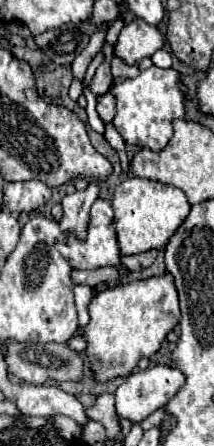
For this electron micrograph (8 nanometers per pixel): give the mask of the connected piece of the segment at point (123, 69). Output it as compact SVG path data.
M115 58L115 60L111 62L111 66L113 66L113 78L115 78L115 82L127 80L127 78L133 78L133 76L139 74L139 68L137 68L137 66L129 66L129 64L125 64L125 62L119 60L119 58Z

